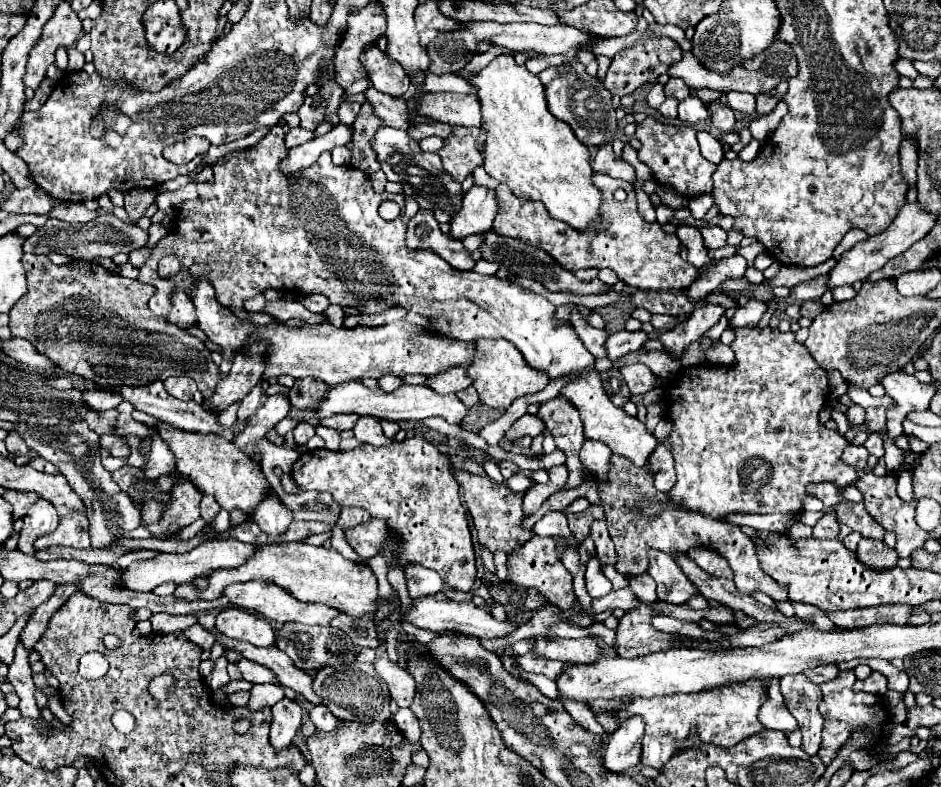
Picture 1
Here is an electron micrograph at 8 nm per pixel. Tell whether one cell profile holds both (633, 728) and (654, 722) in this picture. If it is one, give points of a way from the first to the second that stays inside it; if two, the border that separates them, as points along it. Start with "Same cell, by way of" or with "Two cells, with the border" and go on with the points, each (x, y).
Two cells, with the border (618, 727), (621, 727), (628, 720), (628, 717), (636, 716), (640, 717), (640, 719), (643, 719), (644, 736), (642, 745), (640, 747), (640, 766)

